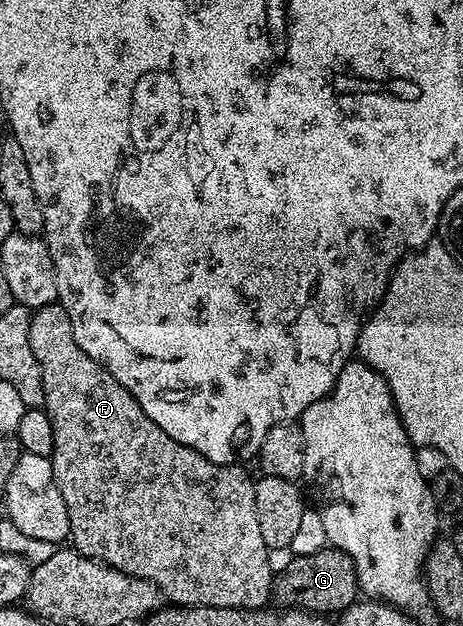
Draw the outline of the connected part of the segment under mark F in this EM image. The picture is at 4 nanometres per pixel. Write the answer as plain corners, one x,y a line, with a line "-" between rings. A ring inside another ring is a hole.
59,302
51,303
45,307
37,307
32,311
30,321
30,349
34,349
34,357
40,366
42,373
42,385
44,386
43,410
48,412
50,421
54,425
54,449
51,453
52,472
54,481
62,493
62,501
66,501
66,509
70,517
70,543
75,550
86,556
87,559
96,559
108,567
118,569
127,575
133,575
139,579
145,579
154,584
161,596
169,604
181,607
229,607
236,610
258,610
267,608
272,595
272,579
270,571
268,575
268,555
270,548
266,541
262,541
262,529
258,529
258,517
256,516
256,489
253,476
248,476
240,465
218,465
202,453
174,441
138,405
135,397
128,392
109,371
104,370
101,364
96,363
74,341
72,322
68,312
60,306

